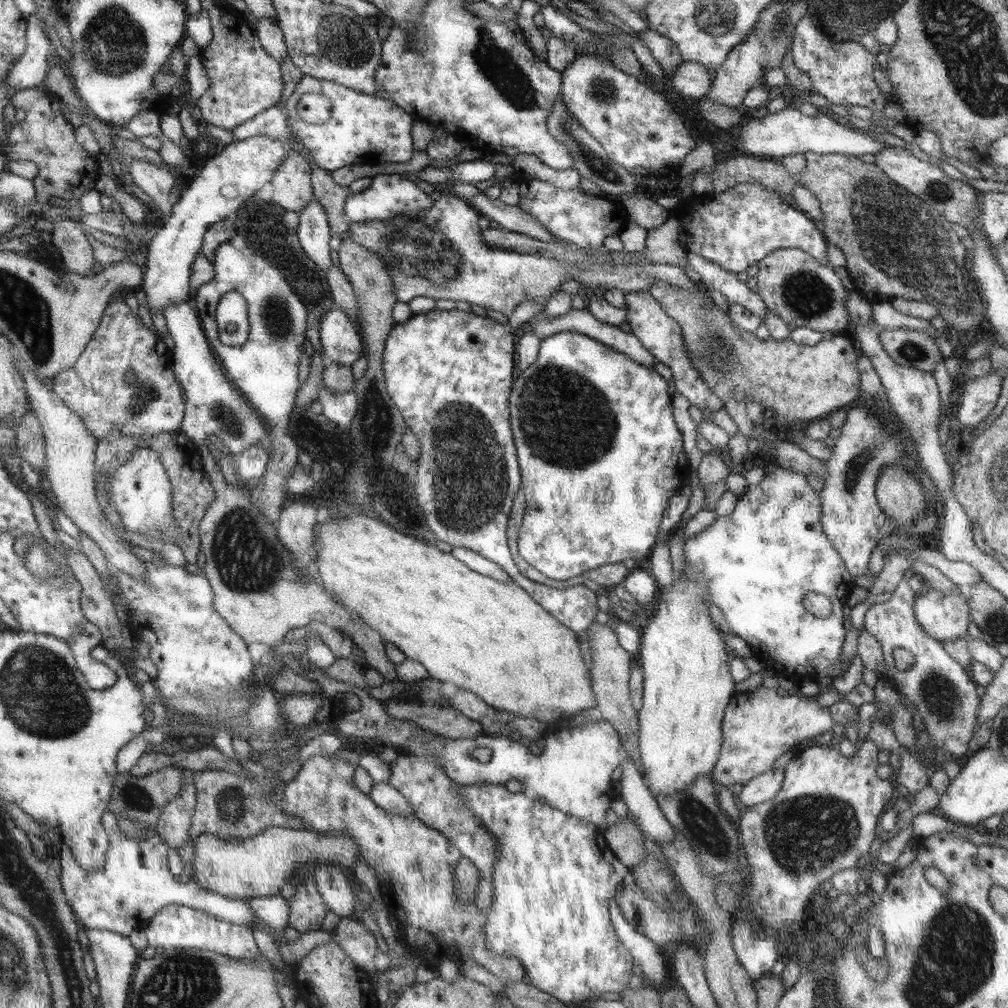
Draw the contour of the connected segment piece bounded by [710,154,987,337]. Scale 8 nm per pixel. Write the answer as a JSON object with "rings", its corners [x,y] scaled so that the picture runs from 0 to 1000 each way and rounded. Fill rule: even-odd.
{"rings":[[[800,153],[799,157],[801,168],[792,173],[784,173],[773,158],[758,159],[754,156],[732,154],[712,163],[709,161],[704,173],[707,191],[720,190],[734,183],[749,182],[772,191],[779,198],[786,199],[788,185],[800,186],[813,201],[816,219],[813,224],[817,235],[837,251],[838,265],[847,276],[849,289],[861,301],[871,305],[875,299],[893,295],[923,301],[927,303],[931,313],[938,317],[939,327],[946,334],[978,322],[979,304],[960,266],[960,249],[940,218],[911,194],[891,186],[871,165],[859,163],[849,154]]]}

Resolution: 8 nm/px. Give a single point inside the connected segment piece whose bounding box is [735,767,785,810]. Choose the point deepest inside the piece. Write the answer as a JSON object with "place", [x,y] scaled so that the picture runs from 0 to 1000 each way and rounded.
{"place":[758,781]}

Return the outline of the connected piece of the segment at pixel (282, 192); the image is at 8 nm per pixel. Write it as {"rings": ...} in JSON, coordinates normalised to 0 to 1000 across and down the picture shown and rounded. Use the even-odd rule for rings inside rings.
{"rings":[[[287,148],[287,155],[269,180],[272,188],[268,200],[282,209],[297,212],[311,198],[311,169],[308,160],[297,151]]]}

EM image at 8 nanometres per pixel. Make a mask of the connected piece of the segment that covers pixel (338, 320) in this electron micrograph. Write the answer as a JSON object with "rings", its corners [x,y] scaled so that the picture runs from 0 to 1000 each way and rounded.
{"rings":[[[330,306],[319,314],[316,334],[326,359],[348,363],[361,350],[361,337],[355,324],[338,307]]]}

